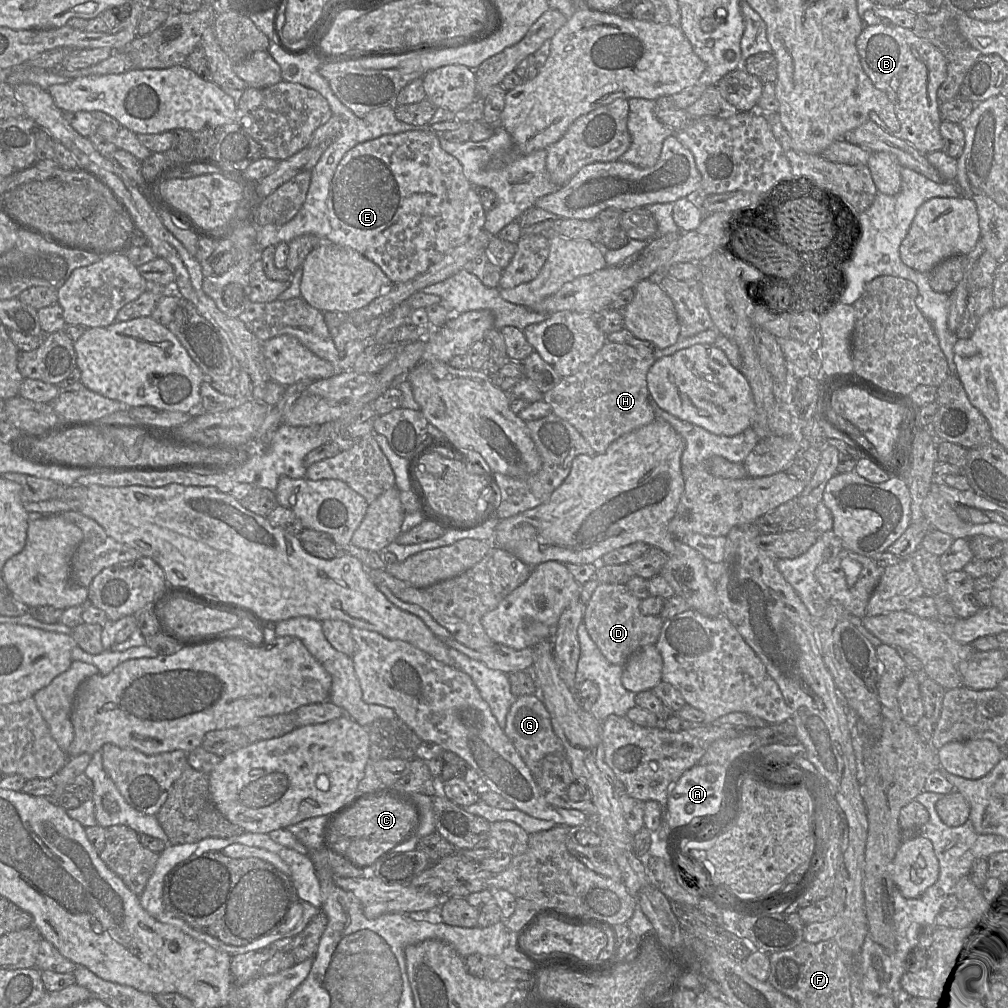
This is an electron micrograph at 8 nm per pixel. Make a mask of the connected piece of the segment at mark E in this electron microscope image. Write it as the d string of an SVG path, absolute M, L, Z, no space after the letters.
M412 130L360 143L341 159L327 198L331 231L326 240L347 246L378 265L393 284L425 273L454 248L484 229L486 211L479 189L465 177L461 163L444 151L436 132Z

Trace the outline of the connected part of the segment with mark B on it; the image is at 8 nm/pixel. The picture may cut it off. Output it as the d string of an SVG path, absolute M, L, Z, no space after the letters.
M881 23L865 25L856 40L861 66L873 85L886 93L900 122L898 131L891 131L879 116L871 111L869 119L888 134L905 140L920 153L942 151L944 141L940 133L937 91L946 79L946 59L933 44L907 29Z

